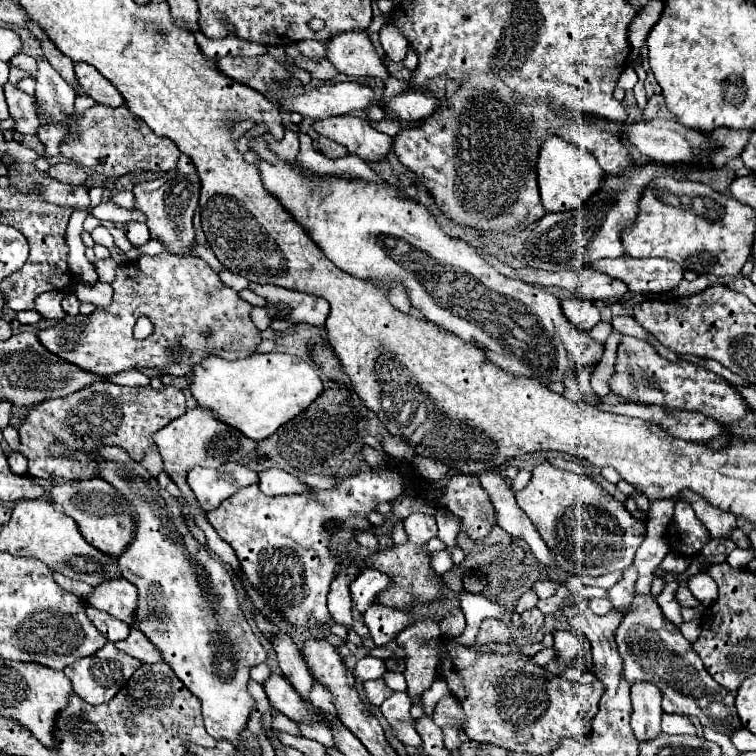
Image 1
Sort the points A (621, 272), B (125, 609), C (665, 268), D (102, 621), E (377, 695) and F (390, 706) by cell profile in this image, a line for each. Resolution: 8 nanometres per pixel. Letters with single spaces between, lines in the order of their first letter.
A C
B
D
E
F

